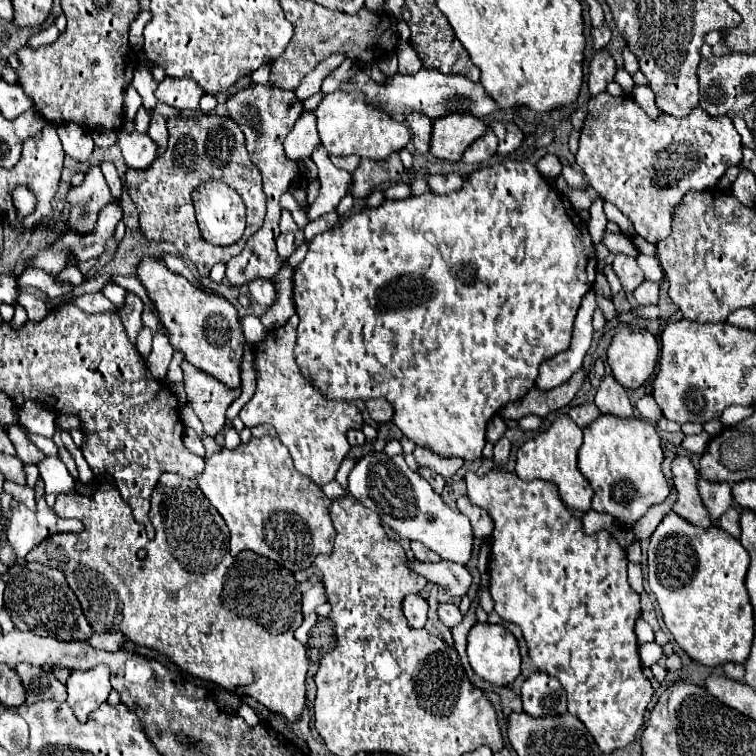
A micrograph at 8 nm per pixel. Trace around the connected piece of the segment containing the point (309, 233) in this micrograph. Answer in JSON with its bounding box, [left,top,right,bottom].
[304,215,330,241]

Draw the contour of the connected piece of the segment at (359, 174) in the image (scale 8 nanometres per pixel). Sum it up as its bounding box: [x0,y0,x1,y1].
[350,152,404,197]

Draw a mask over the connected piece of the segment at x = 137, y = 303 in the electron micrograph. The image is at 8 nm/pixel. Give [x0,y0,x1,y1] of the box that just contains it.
[120,293,144,347]

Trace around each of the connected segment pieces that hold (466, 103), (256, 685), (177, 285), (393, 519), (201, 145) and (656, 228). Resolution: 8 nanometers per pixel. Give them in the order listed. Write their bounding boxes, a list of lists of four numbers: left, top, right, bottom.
[[364,69,500,119],[25,473,308,721],[138,257,244,387],[348,453,472,565],[124,115,267,277],[576,91,742,245]]

